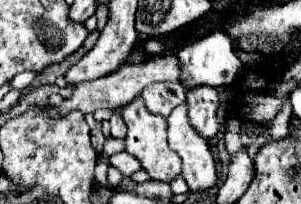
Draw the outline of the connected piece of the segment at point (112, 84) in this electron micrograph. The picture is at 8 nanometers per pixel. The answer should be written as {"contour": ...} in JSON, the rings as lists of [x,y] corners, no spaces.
{"contour":[[[173,54],[153,56],[147,62],[137,64],[137,66],[127,66],[125,64],[125,66],[121,66],[119,70],[115,70],[113,74],[109,74],[105,78],[81,82],[81,84],[77,84],[73,96],[67,98],[61,106],[57,106],[57,112],[59,114],[65,114],[69,110],[81,110],[83,114],[89,114],[89,112],[95,112],[99,108],[107,108],[107,110],[121,108],[121,106],[129,104],[145,86],[149,86],[153,82],[163,82],[163,80],[181,82],[181,64],[177,62],[177,56],[173,56]]]}

